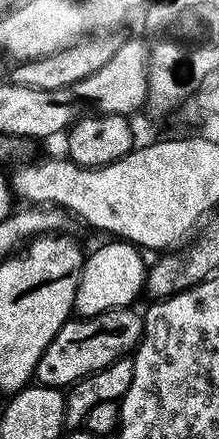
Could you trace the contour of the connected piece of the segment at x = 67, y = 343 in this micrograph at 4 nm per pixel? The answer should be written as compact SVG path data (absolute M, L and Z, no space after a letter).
M134 308L114 309L92 317L76 316L53 335L53 343L45 347L45 355L37 359L34 380L54 389L70 387L75 382L109 367L117 359L134 354L143 338L143 319Z

